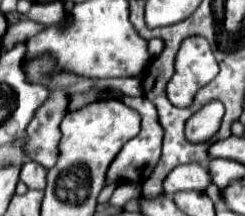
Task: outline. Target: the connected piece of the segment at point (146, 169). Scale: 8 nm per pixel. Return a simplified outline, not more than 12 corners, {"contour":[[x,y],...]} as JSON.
{"contour":[[145,96],[119,98],[141,114],[141,132],[107,170],[107,184],[149,178],[161,158],[163,128]]}

